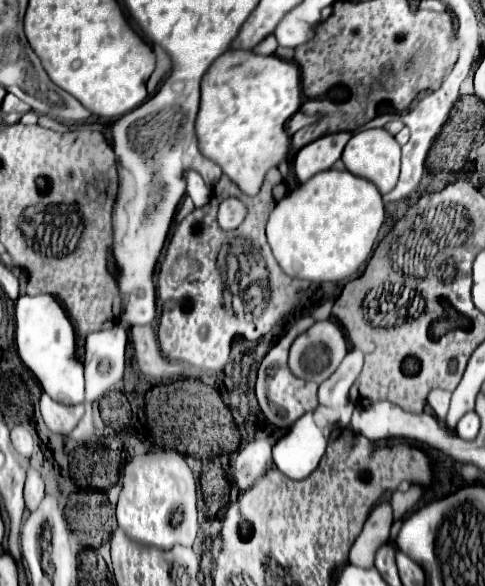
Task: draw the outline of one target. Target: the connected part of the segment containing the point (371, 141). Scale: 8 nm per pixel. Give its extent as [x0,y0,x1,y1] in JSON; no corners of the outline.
[342,129,400,195]

